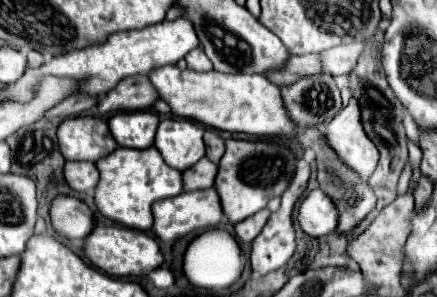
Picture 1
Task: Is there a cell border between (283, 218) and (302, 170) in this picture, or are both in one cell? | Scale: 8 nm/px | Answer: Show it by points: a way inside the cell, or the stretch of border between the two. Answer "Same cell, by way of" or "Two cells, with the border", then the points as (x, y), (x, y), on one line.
Same cell, by way of (294, 194)

